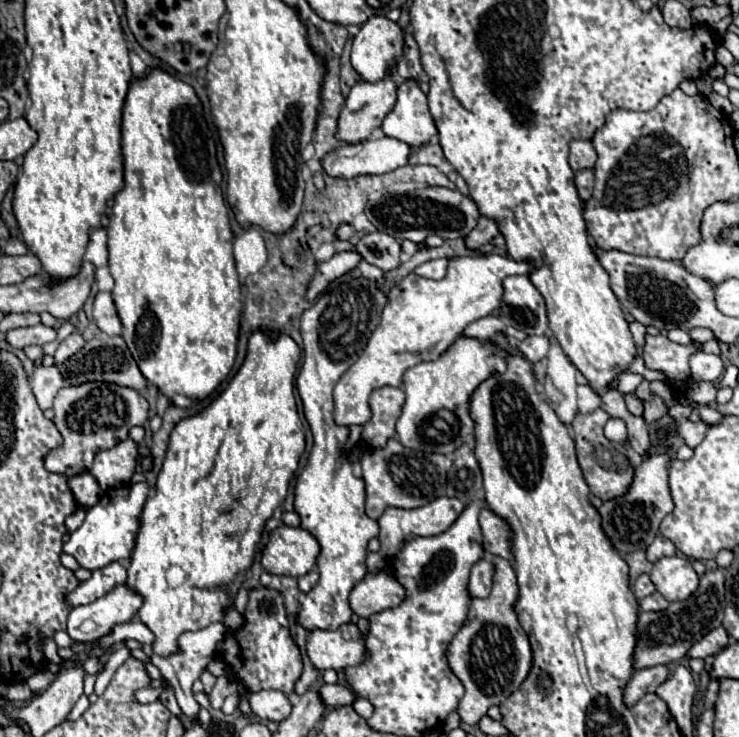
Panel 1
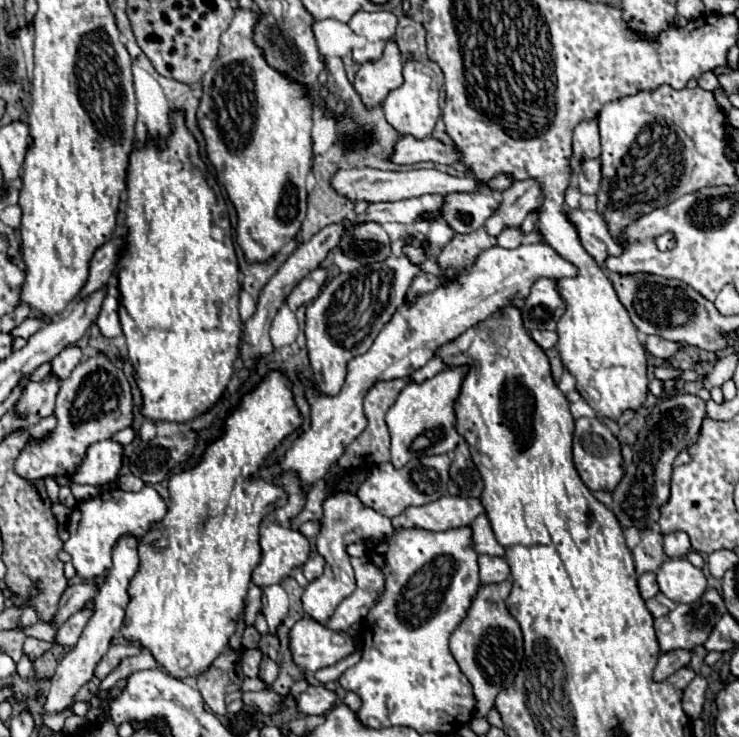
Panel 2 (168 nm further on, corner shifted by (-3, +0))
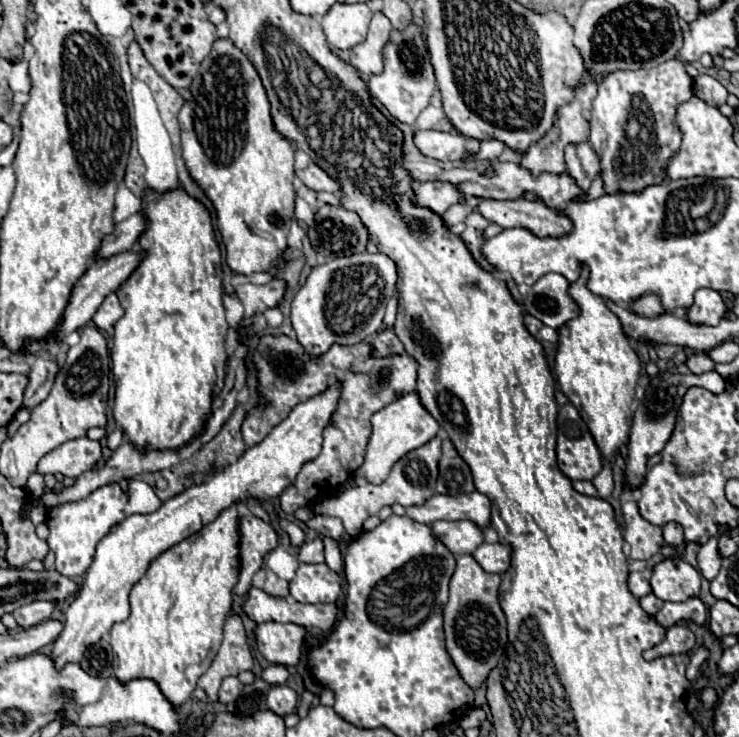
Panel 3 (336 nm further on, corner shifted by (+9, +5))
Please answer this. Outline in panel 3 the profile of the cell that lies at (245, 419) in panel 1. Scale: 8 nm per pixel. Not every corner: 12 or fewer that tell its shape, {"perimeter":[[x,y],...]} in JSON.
{"perimeter":[[236,504],[162,552],[110,630],[120,684],[182,708],[220,648]]}

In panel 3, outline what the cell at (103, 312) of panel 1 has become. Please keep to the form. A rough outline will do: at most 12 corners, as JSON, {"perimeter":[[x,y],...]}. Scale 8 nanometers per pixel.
{"perimeter":[[108,294],[92,322],[110,332],[122,316],[116,294]]}

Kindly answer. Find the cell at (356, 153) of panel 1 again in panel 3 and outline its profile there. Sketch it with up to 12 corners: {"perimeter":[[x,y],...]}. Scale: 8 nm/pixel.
{"perimeter":[[416,130],[416,146],[440,162],[462,160],[480,150],[460,132]]}

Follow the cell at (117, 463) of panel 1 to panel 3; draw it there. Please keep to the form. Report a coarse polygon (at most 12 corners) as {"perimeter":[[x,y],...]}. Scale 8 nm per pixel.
{"perimeter":[[68,440],[38,462],[38,474],[78,478],[100,460],[100,444]]}

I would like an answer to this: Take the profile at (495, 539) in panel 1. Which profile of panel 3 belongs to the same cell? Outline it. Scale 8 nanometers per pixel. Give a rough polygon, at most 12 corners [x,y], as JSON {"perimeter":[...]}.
{"perimeter":[[438,520],[432,536],[454,556],[472,554],[484,542],[468,520]]}

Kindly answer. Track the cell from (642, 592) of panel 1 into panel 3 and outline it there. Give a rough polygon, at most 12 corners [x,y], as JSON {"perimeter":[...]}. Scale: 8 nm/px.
{"perimeter":[[652,570],[630,572],[628,586],[636,598],[652,592]]}

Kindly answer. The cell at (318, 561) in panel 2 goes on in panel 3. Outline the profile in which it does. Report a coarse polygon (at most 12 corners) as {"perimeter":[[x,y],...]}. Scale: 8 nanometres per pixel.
{"perimeter":[[322,538],[304,542],[298,552],[300,562],[324,562]]}

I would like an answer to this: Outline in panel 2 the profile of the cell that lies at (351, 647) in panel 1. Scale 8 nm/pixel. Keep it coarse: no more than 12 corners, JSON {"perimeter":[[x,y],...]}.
{"perimeter":[[304,617],[290,631],[296,665],[316,673],[352,655],[346,631]]}

